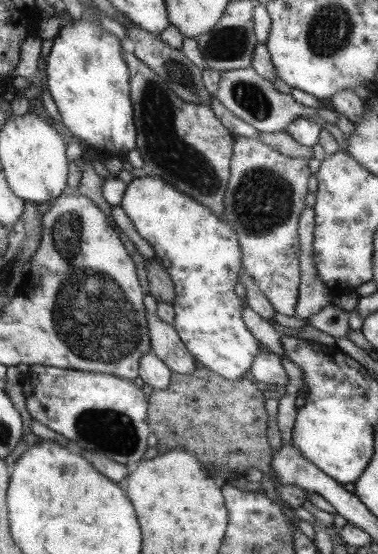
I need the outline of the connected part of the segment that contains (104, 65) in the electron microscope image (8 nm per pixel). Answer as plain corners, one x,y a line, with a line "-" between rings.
70,20
52,38
50,52
45,59
47,89
60,114
60,120
69,132
101,153
120,154
135,147
136,131
129,96
129,71
121,48
125,46
115,35
104,31
96,22

